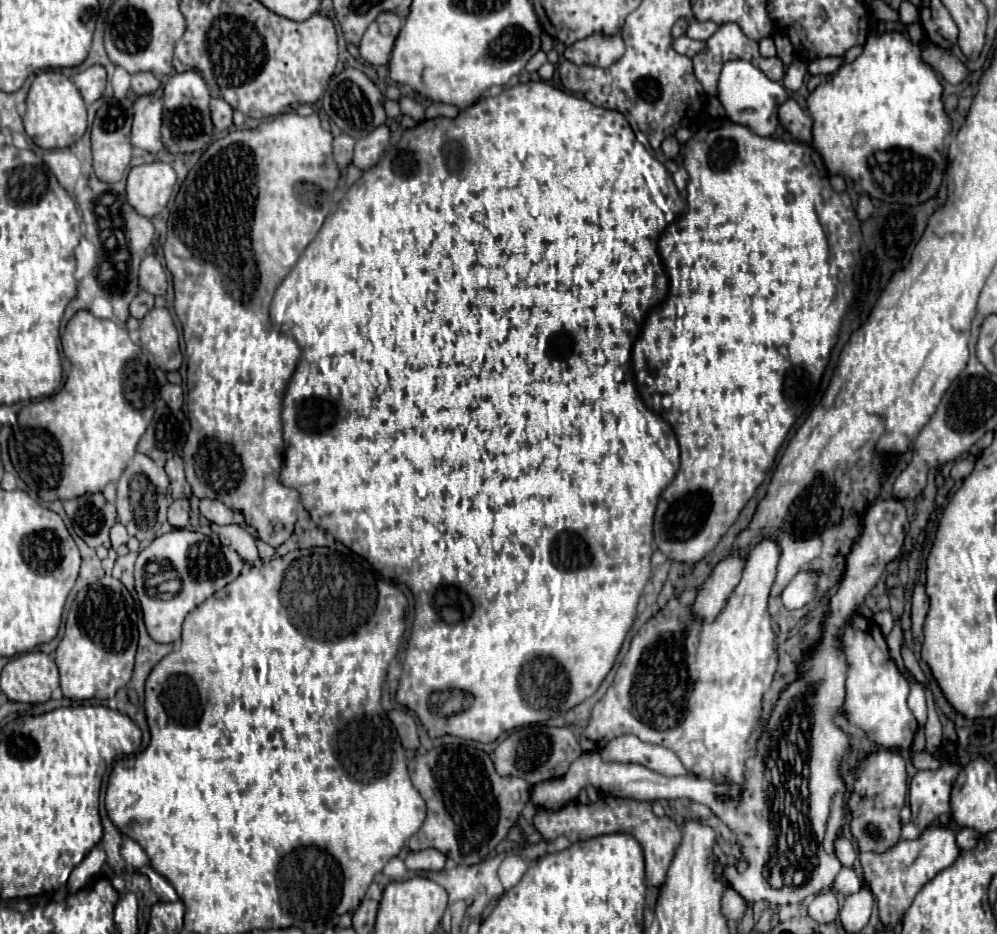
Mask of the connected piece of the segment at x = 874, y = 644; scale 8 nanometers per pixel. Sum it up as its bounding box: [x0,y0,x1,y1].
[840,614,918,750]

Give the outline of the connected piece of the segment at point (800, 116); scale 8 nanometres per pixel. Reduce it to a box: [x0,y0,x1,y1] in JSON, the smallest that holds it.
[778,100,812,144]

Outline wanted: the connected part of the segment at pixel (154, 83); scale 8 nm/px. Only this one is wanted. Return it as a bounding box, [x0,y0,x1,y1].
[130,72,160,96]

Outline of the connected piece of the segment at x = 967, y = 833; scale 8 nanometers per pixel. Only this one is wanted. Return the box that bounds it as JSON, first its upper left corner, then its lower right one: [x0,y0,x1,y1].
[956,828,978,850]

